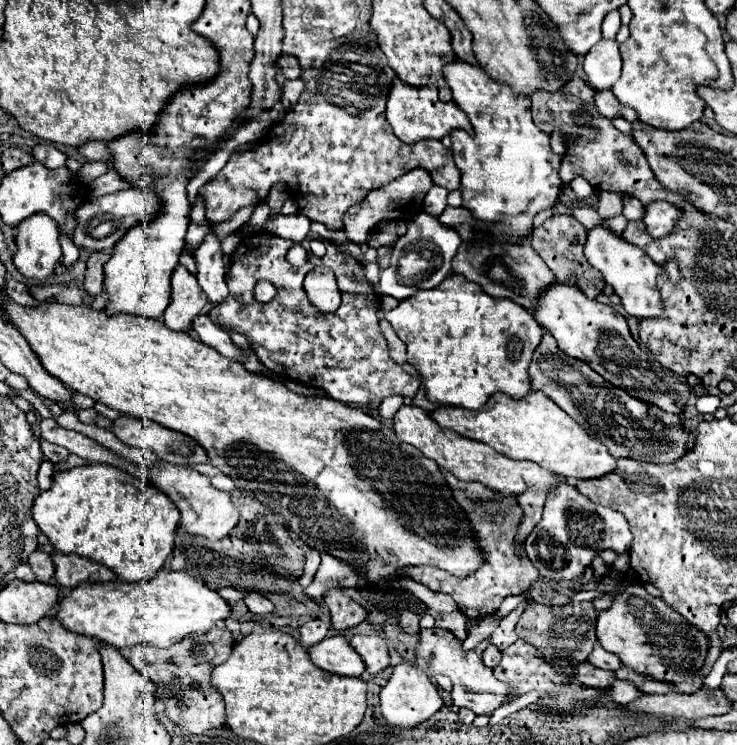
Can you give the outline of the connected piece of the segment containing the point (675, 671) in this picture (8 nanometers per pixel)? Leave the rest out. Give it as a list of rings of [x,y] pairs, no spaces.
[[[631,584],[621,596],[615,594],[611,608],[599,612],[597,638],[599,644],[607,652],[617,654],[625,666],[635,672],[651,674],[655,680],[673,682],[677,692],[691,694],[703,684],[699,670],[703,668],[709,650],[709,638],[689,626],[663,602],[663,598],[647,594],[643,584]]]

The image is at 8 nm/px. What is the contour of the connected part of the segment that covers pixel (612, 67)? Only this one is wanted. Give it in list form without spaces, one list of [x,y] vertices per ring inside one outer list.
[[[601,40],[585,54],[585,74],[593,90],[611,90],[621,76],[621,54],[615,40]]]

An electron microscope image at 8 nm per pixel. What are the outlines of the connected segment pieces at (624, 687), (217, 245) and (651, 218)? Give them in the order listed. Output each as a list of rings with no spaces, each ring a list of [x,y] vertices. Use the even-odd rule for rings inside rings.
[[[615,680],[615,684],[611,684],[609,696],[613,702],[617,704],[629,704],[633,700],[639,700],[641,696],[645,696],[633,682],[627,680]]]
[[[211,230],[201,246],[195,250],[195,266],[197,266],[197,280],[201,288],[207,292],[209,302],[217,304],[225,300],[229,290],[225,281],[227,268],[223,262],[221,240],[217,232]]]
[[[651,202],[647,204],[647,214],[643,222],[647,226],[647,232],[653,238],[665,238],[677,228],[677,222],[681,220],[681,216],[683,216],[683,210],[675,204]]]

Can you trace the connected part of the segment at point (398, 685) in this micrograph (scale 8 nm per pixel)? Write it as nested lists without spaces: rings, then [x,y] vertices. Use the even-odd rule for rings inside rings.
[[[399,664],[395,668],[393,676],[381,690],[379,698],[381,698],[379,706],[381,706],[383,718],[387,720],[389,726],[395,726],[395,728],[415,728],[423,722],[427,722],[443,706],[443,700],[437,694],[437,686],[427,678],[427,674],[421,674],[411,664]]]

